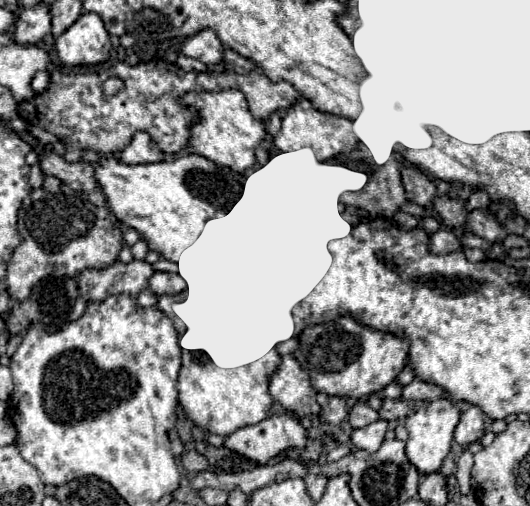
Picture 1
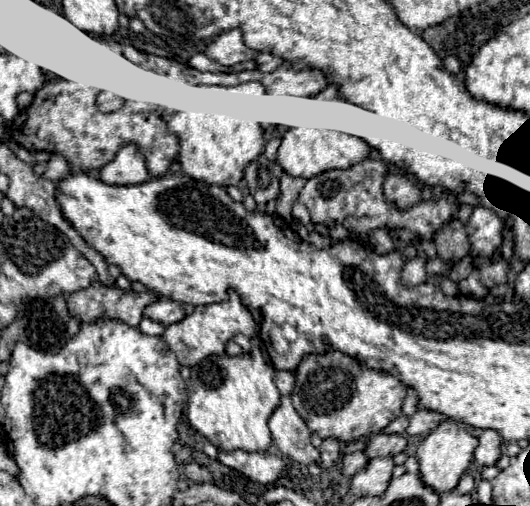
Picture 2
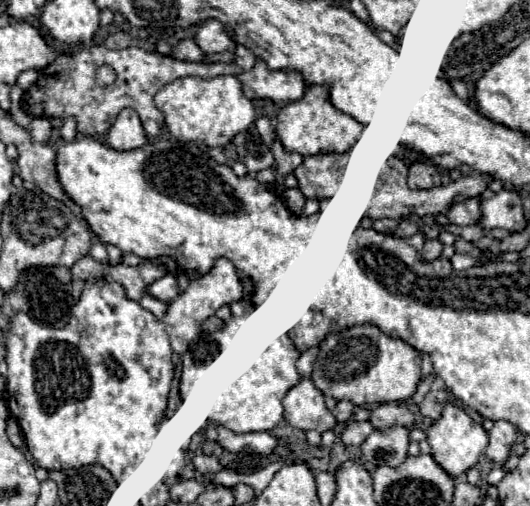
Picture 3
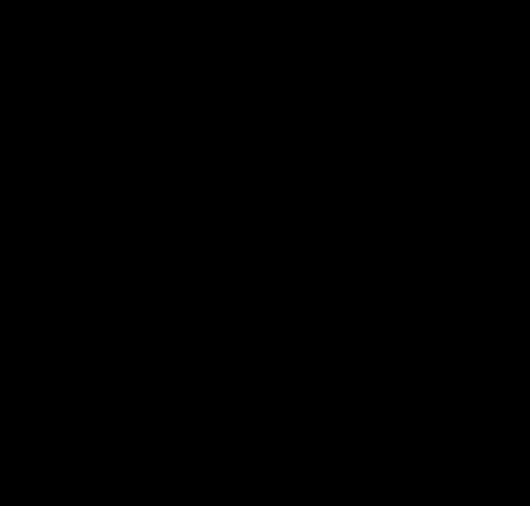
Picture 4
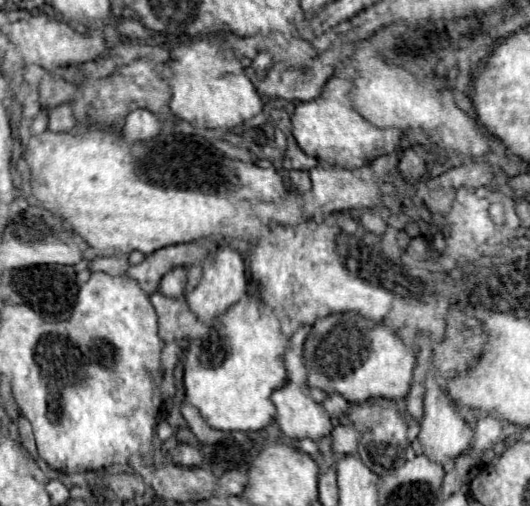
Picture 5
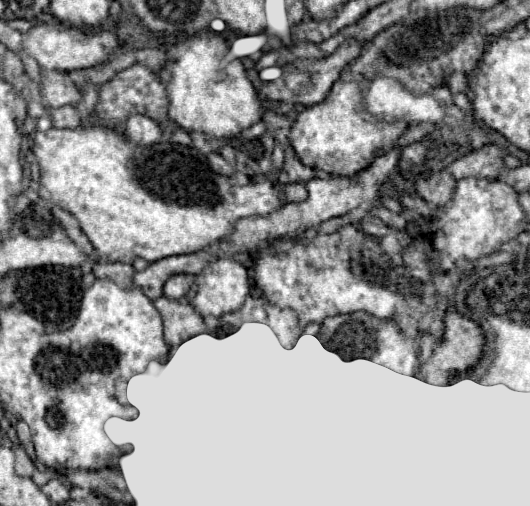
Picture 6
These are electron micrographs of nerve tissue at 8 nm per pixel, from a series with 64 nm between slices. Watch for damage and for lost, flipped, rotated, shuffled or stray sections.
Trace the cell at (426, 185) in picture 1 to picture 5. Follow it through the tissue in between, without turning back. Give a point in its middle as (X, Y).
(411, 163)

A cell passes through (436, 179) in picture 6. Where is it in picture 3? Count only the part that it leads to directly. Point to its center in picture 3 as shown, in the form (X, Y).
(464, 214)

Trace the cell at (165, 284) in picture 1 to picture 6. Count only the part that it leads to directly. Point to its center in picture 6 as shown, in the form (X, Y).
(179, 285)

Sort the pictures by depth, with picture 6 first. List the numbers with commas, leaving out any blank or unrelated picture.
6, 5, 3, 2, 1

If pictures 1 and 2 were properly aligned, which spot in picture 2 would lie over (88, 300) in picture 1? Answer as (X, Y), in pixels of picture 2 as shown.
(79, 329)

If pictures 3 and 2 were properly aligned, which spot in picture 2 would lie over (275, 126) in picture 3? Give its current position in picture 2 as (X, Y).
(283, 150)

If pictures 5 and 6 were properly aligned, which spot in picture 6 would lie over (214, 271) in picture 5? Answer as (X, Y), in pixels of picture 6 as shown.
(216, 279)

